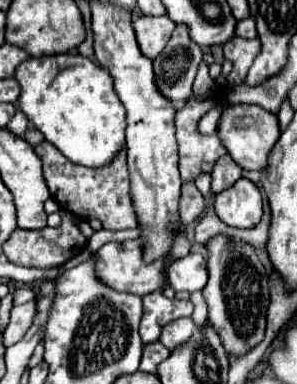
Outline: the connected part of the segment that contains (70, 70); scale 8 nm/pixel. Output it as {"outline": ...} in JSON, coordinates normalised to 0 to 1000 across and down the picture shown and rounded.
{"outline":[[[263,135],[135,146],[74,161],[54,182],[54,208],[74,224],[67,286],[229,417],[337,438],[411,396],[424,286],[384,234],[384,208],[343,172]]]}

